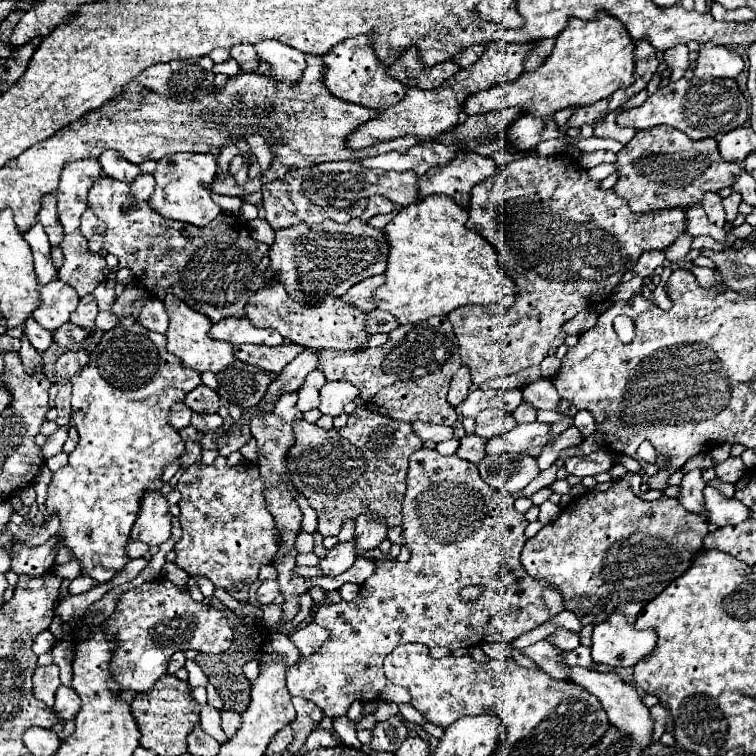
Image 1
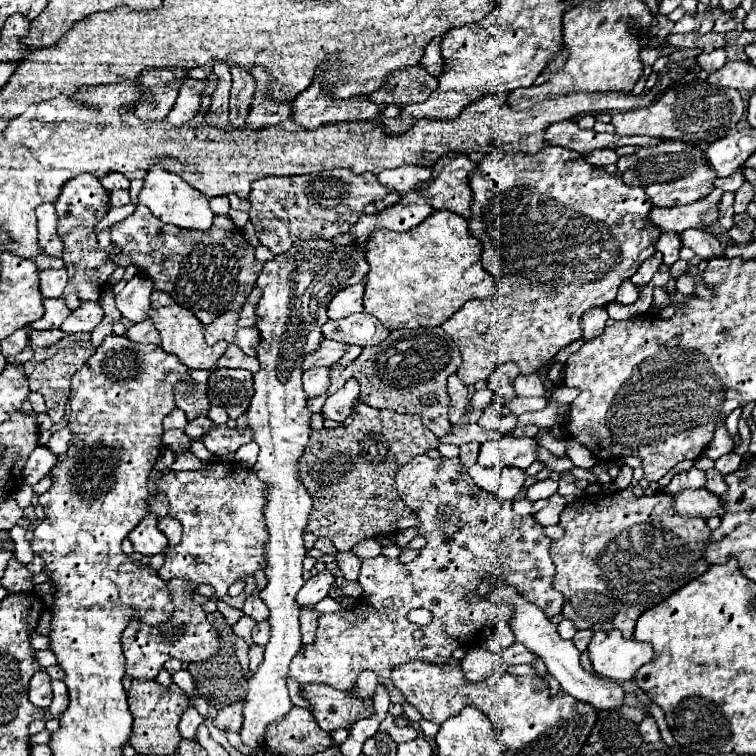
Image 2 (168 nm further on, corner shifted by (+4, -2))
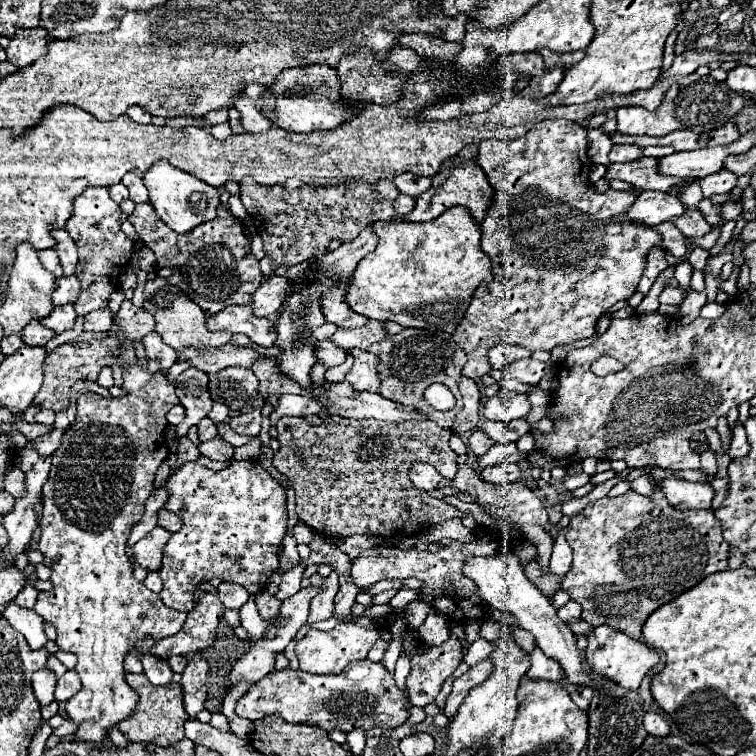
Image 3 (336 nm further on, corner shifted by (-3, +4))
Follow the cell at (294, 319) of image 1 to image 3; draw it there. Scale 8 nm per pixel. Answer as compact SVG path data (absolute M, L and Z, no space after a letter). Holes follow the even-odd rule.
M269 276L261 286L257 288L257 294L253 296L253 314L257 318L267 318L275 312L279 312L285 292L289 288L287 278L281 276Z

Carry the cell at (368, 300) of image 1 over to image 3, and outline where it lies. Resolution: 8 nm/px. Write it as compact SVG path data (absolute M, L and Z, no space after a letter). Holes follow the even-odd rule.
M343 282L343 286L333 286L323 298L321 298L321 306L323 306L323 314L327 318L327 322L333 322L341 328L357 328L367 324L369 318L363 318L361 314L355 314L351 310L351 306L347 306L347 282Z

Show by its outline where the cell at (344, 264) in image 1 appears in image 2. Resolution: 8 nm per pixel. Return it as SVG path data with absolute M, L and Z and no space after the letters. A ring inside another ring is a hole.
M300 240L286 254L266 262L260 276L258 288L264 290L262 300L256 306L256 328L260 332L258 362L260 372L254 374L254 396L248 408L248 426L254 432L254 442L260 446L258 462L254 472L260 480L270 484L266 504L266 524L270 540L266 544L266 576L268 586L260 592L260 598L270 608L270 642L266 644L264 662L258 672L248 680L248 696L244 706L244 724L240 730L242 742L252 746L256 752L264 746L264 728L272 720L284 718L290 708L290 696L286 688L288 664L300 650L300 606L296 604L296 592L302 588L302 560L306 548L302 544L304 526L312 508L310 494L306 492L298 476L298 460L310 438L308 396L302 388L302 358L320 348L322 324L328 320L326 306L336 292L358 284L368 274L368 262L364 260L366 244L356 246L334 246L330 240Z

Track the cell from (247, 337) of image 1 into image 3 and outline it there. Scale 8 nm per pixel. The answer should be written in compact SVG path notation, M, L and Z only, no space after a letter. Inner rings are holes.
M227 306L225 310L207 318L207 328L241 332L241 334L249 336L253 344L259 344L265 348L273 346L273 342L275 342L275 334L271 330L271 320L253 316L251 306Z

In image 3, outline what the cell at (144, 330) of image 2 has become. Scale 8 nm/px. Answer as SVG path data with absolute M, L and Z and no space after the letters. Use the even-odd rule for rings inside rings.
M153 330L149 332L143 340L143 346L147 350L147 358L149 358L149 370L157 372L157 370L169 370L175 362L177 362L177 352L167 346L163 342L163 338L159 338L159 334Z

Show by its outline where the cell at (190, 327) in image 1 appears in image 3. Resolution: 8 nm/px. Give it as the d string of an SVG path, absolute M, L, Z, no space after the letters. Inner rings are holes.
M159 276L145 284L145 304L143 304L143 308L149 310L155 316L155 330L175 350L179 350L181 346L195 346L195 350L219 348L219 346L225 346L233 336L227 330L225 332L209 332L207 326L205 326L205 320L207 320L205 312L193 300L189 300L179 288L167 284L167 280L163 280Z

